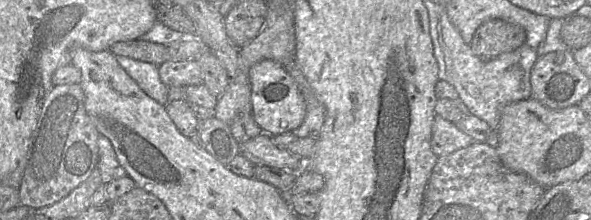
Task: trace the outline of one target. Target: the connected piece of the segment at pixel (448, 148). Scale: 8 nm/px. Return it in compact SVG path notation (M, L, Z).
M435 116L432 123L431 150L437 157L449 155L469 146L473 139L460 131L455 124Z

